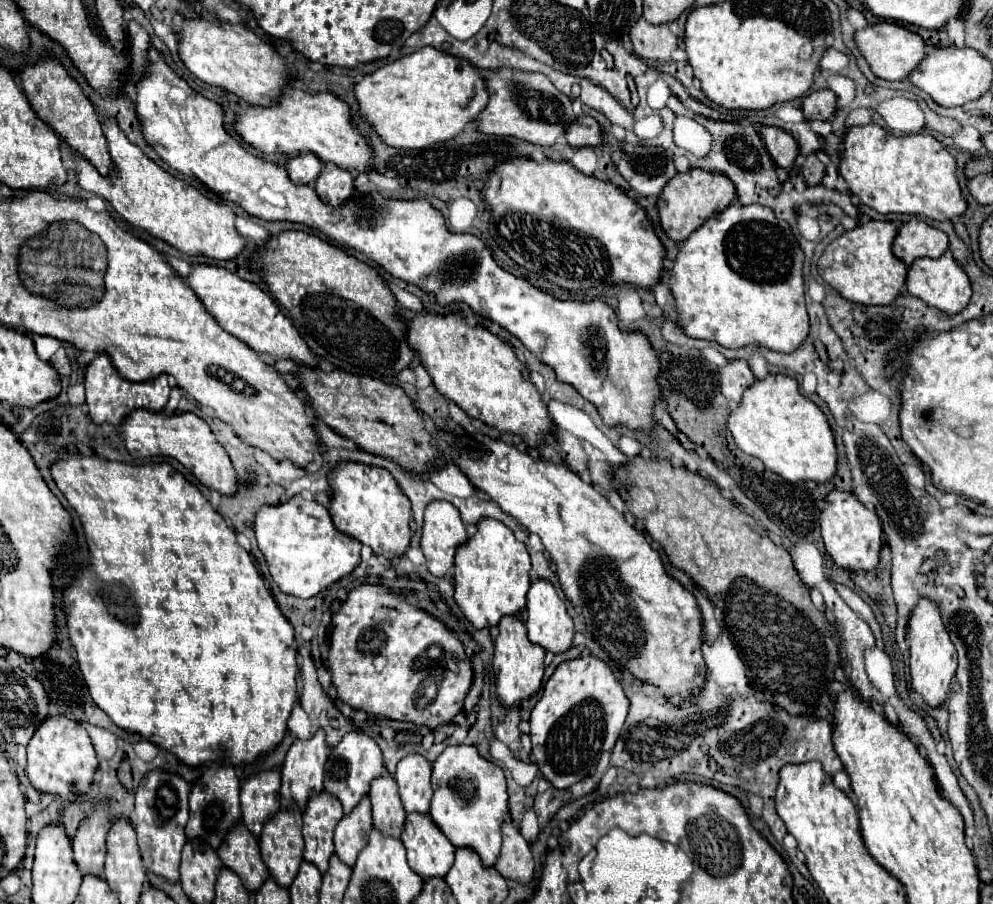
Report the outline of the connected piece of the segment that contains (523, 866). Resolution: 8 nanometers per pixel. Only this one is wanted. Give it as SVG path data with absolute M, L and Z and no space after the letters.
M505 821L503 825L503 847L495 869L505 879L513 879L521 885L527 885L533 877L533 855L529 843L521 837L519 829L513 827L511 821Z

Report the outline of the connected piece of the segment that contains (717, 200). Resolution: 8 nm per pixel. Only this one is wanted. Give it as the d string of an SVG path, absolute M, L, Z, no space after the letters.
M689 169L687 173L677 173L661 191L657 199L657 211L661 227L673 241L683 241L689 237L689 231L697 229L705 217L725 209L735 199L735 185L721 173L711 173L703 169Z

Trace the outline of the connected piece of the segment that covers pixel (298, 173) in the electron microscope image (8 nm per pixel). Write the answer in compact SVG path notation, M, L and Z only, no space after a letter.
M305 153L305 155L297 155L297 157L289 159L285 163L285 169L287 169L287 175L293 183L307 185L307 183L313 183L317 179L317 173L321 173L323 163L319 161L319 157Z

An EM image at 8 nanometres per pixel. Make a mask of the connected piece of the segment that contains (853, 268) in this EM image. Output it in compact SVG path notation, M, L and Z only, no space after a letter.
M869 221L865 225L857 225L851 231L835 237L823 251L817 261L819 275L845 299L863 305L889 305L901 287L905 285L907 267L899 261L893 251L893 237L897 233L897 225L891 221Z

